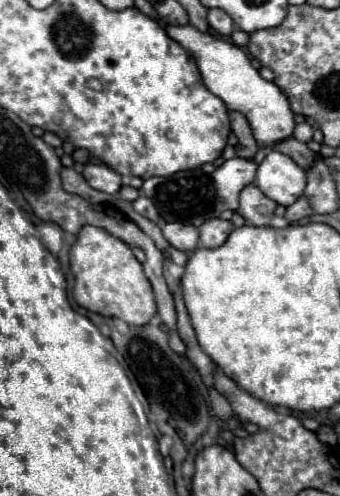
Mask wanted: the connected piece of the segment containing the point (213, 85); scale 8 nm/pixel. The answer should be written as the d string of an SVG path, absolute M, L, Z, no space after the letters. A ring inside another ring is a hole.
M165 25L165 31L173 41L177 41L183 49L187 49L191 53L191 57L195 59L195 63L201 71L205 87L213 95L217 95L223 103L227 103L227 109L233 109L233 111L239 111L245 115L259 147L273 149L279 141L293 137L295 113L291 111L289 99L273 81L265 81L259 75L259 71L251 65L249 57L237 45L233 45L231 41L225 41L213 33L199 31L193 25L179 25L179 27Z

